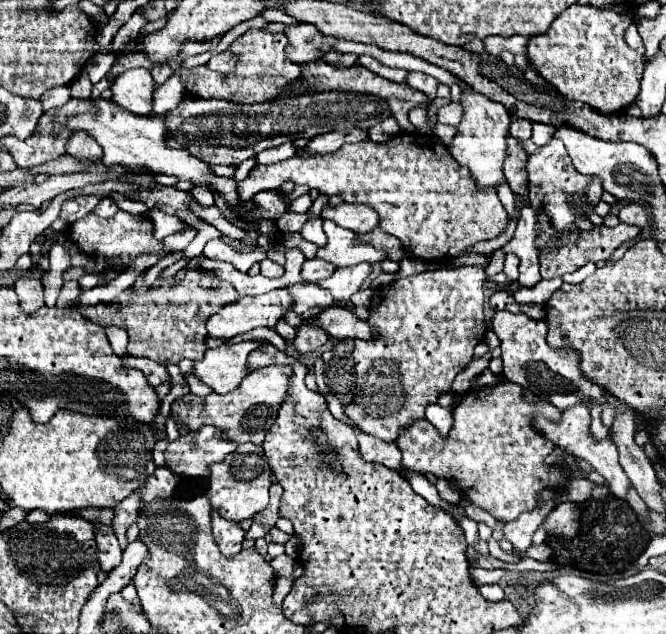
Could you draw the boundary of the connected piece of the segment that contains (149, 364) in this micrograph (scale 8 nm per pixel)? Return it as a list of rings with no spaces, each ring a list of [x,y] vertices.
[[[126,356],[122,358],[126,366],[130,368],[136,368],[136,370],[142,370],[146,374],[146,380],[152,384],[152,386],[160,386],[162,382],[170,382],[170,374],[166,370],[166,366],[150,360],[150,358],[132,358],[132,356]]]

